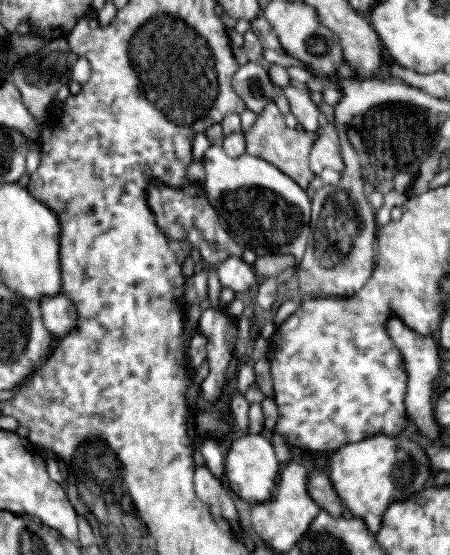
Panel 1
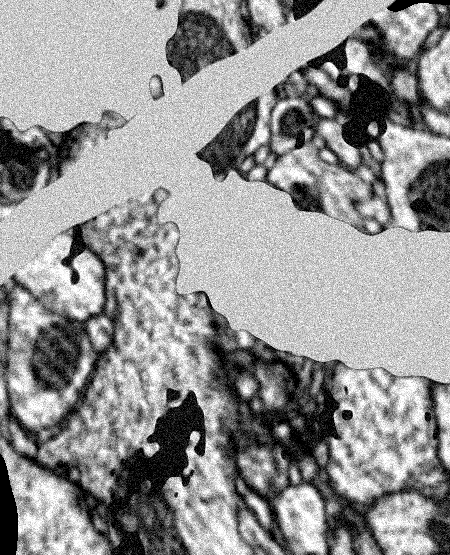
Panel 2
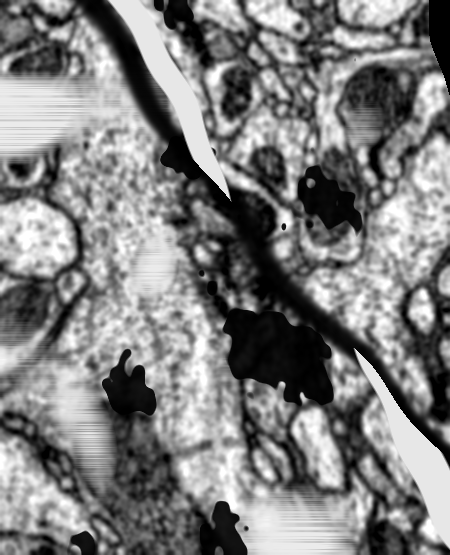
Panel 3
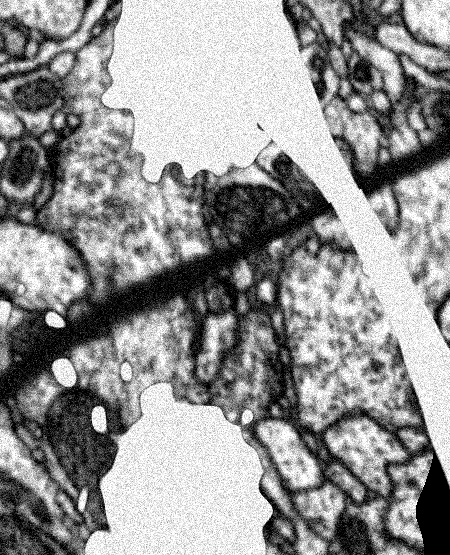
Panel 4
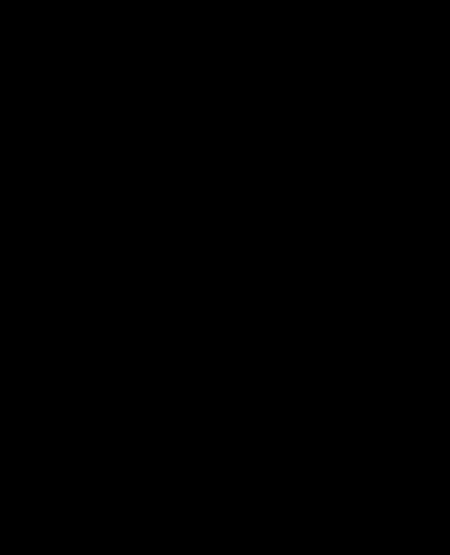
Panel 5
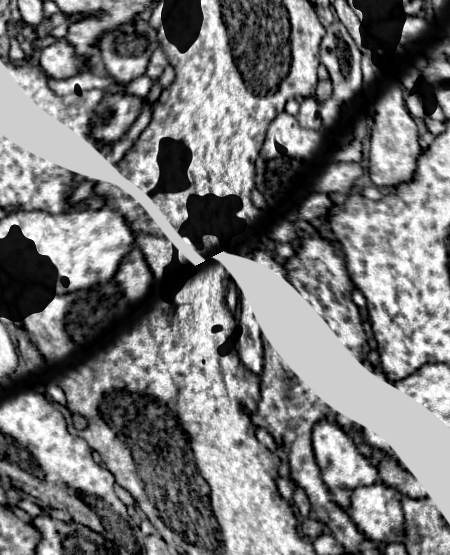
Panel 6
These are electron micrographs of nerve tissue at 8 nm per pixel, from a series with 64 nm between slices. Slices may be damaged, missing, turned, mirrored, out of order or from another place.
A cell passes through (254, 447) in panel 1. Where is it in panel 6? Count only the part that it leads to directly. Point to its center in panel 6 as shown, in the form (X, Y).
(344, 470)

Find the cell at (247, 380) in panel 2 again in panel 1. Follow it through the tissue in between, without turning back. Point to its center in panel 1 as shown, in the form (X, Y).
(198, 349)

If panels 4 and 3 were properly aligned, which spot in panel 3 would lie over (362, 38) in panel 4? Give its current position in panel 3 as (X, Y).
(292, 44)

